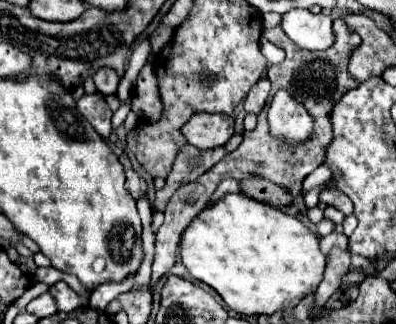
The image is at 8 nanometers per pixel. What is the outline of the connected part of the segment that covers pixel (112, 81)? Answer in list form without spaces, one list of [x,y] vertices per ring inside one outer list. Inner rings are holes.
[[[101,67],[95,75],[93,75],[93,81],[95,81],[95,87],[99,93],[103,95],[113,95],[117,91],[117,85],[119,85],[119,77],[113,69],[109,67]]]

